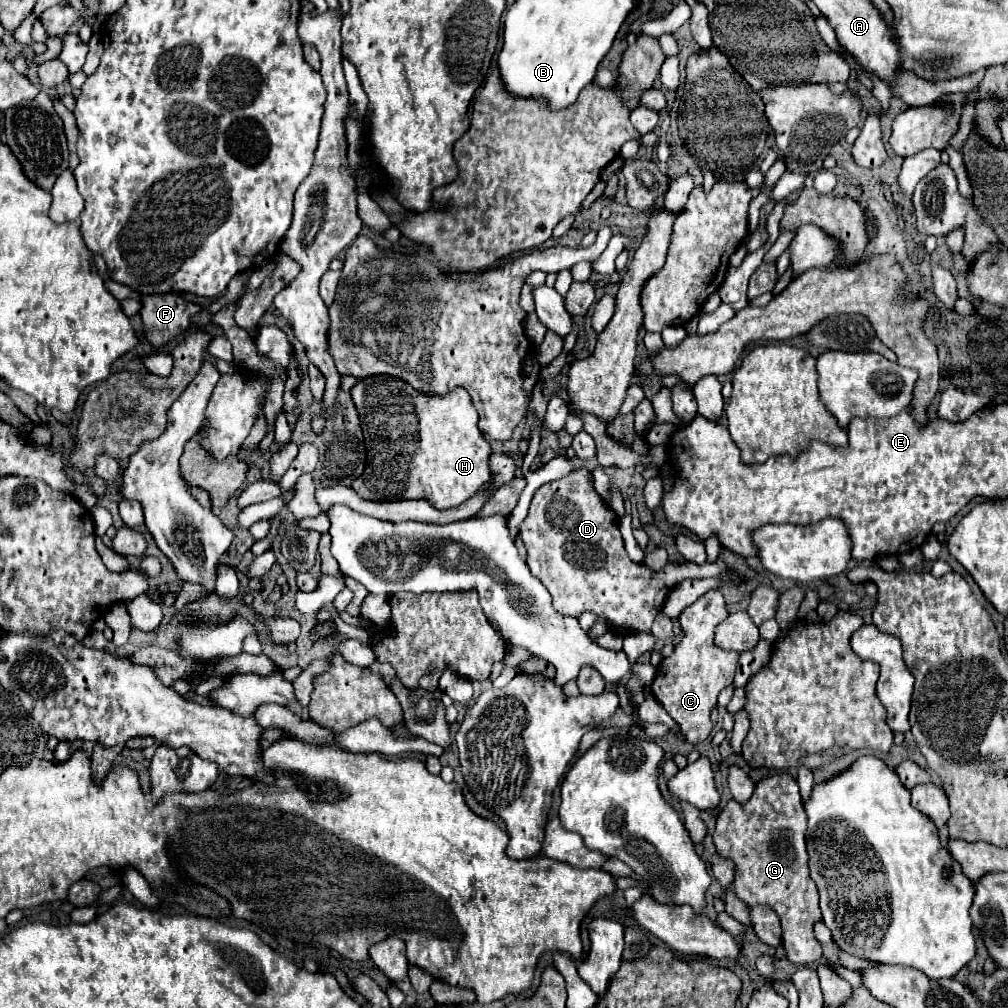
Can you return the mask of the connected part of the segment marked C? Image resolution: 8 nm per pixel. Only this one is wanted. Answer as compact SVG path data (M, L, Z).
M709 590L697 602L687 606L679 616L683 640L675 646L669 658L663 658L663 662L657 668L657 676L651 684L651 694L661 702L667 714L681 726L681 732L687 736L687 742L691 744L701 744L711 736L713 730L709 718L711 708L717 704L719 692L729 684L733 684L739 654L725 652L717 648L713 642L717 624L723 622L727 616L729 610L719 590Z

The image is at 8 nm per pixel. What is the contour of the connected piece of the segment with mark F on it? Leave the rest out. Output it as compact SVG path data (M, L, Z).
M179 292L149 294L141 298L141 304L145 334L155 348L165 346L169 340L187 330L191 316L201 312L199 304L185 300Z

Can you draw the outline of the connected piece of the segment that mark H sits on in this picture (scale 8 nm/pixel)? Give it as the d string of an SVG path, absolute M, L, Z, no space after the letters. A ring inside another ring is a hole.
M367 376L357 380L357 384L351 388L351 396L361 418L361 428L367 446L365 472L359 480L353 482L353 490L361 498L379 502L421 498L437 510L447 510L469 500L475 490L491 478L491 470L487 466L491 448L483 438L481 430L477 428L477 412L471 404L467 390L457 386L445 396L437 396L415 390L411 384L395 376Z

